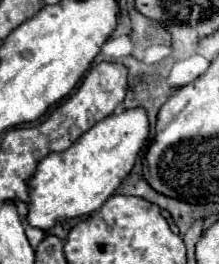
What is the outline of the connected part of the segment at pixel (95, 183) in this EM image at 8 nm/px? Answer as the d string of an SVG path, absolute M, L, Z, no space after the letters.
M134 107L98 121L68 151L50 153L38 163L36 175L30 179L28 223L48 231L56 223L98 211L98 207L102 207L102 203L120 187L122 179L134 169L148 135L150 121L146 109Z

